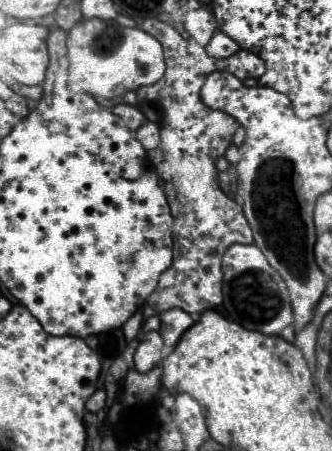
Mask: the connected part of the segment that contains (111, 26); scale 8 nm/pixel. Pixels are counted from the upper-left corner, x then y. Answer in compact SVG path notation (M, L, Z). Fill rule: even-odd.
M82 20L68 34L68 80L82 92L100 98L118 98L164 76L162 44L140 28L126 28L114 20ZM98 40L98 46L96 46Z

